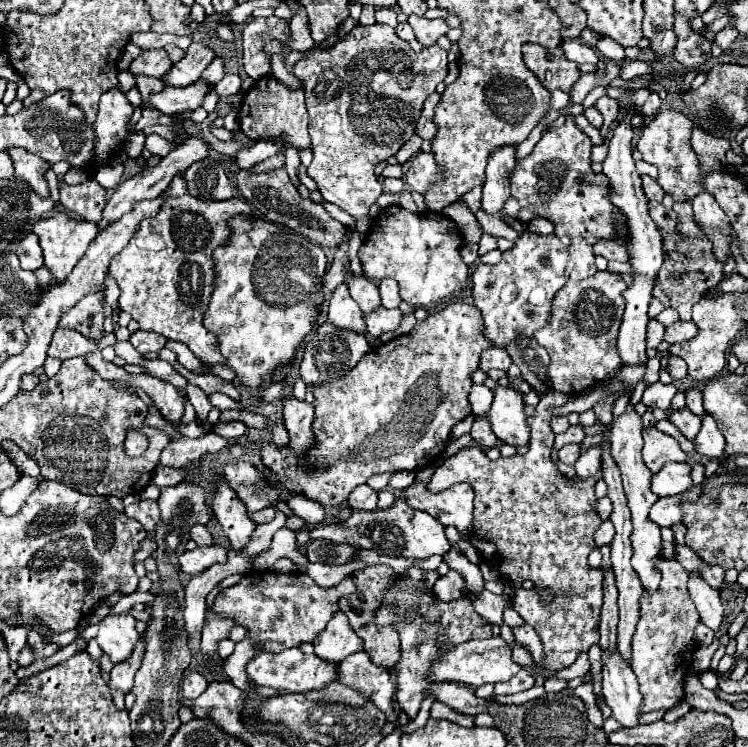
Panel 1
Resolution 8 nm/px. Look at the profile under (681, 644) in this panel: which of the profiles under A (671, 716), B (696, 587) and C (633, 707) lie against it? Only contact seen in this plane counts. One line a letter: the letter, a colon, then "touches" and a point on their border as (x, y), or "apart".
A: touches (675, 705)
B: touches (690, 596)
C: touches (639, 687)

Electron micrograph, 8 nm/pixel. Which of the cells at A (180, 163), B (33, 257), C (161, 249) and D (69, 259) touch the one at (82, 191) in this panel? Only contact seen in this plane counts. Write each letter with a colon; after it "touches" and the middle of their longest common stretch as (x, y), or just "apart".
A: touches (103, 210)
B: apart
C: apart
D: touches (80, 218)

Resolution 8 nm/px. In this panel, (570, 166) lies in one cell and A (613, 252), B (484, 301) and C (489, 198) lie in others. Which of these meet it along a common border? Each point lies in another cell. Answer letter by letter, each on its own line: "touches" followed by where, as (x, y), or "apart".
A: touches (604, 238)
B: touches (572, 243)
C: touches (509, 178)

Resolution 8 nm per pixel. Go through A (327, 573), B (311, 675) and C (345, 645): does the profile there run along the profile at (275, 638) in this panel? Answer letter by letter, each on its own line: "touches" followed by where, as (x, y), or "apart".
A: touches (319, 584)
B: touches (245, 670)
C: touches (325, 626)

